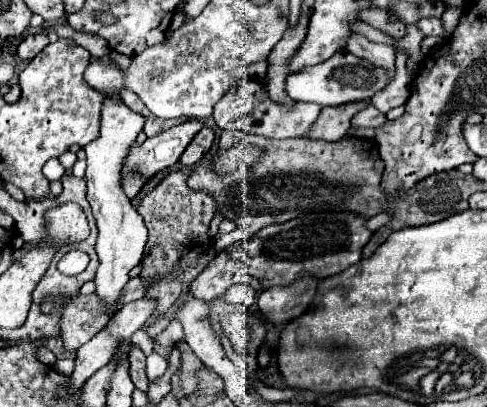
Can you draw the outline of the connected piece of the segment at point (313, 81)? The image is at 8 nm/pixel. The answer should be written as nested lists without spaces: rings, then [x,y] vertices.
[[[339,52],[321,64],[305,66],[299,72],[287,74],[285,78],[285,92],[293,102],[315,102],[321,106],[339,106],[355,100],[369,100],[383,86],[387,86],[385,72],[349,52]]]

